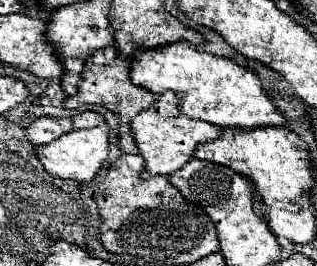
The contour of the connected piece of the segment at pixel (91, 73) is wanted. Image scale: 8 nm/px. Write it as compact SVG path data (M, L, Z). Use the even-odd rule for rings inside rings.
M106 46L106 48L100 48L100 50L94 50L92 56L88 58L86 66L84 66L84 72L80 74L80 82L78 82L78 92L70 98L66 98L64 102L64 108L72 110L72 108L80 108L84 104L100 104L104 108L108 108L116 118L118 118L118 148L120 152L124 154L136 154L136 144L132 142L132 136L130 136L130 120L140 114L142 110L146 110L148 106L152 106L152 102L156 102L156 96L152 96L152 92L140 88L140 86L134 86L128 78L130 74L130 68L128 68L128 60L122 60L118 54L116 54L116 48L114 46Z

